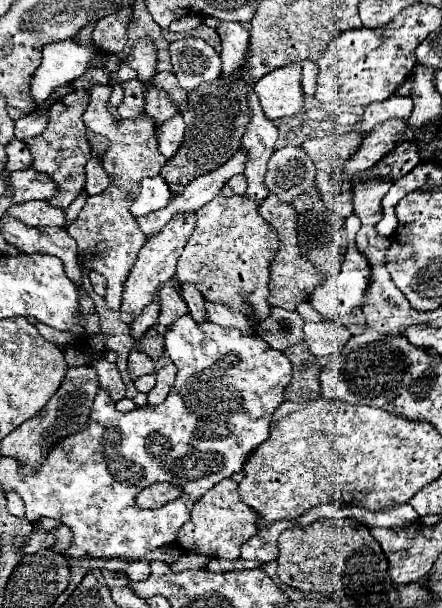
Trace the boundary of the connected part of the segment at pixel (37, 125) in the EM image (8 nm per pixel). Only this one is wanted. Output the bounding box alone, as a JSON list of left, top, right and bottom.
[16,110,48,140]

